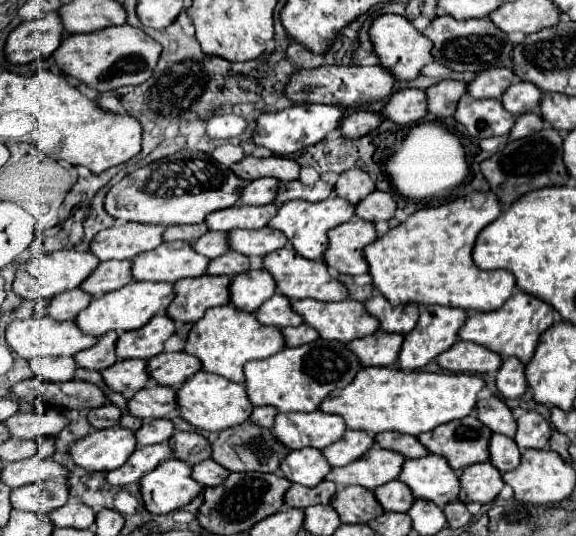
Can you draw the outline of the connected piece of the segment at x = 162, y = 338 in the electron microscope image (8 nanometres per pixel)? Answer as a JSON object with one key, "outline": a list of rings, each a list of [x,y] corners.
{"outline":[[[166,314],[154,316],[146,326],[124,332],[116,342],[116,354],[120,360],[142,358],[148,360],[164,352],[164,342],[174,334],[174,320]]]}

